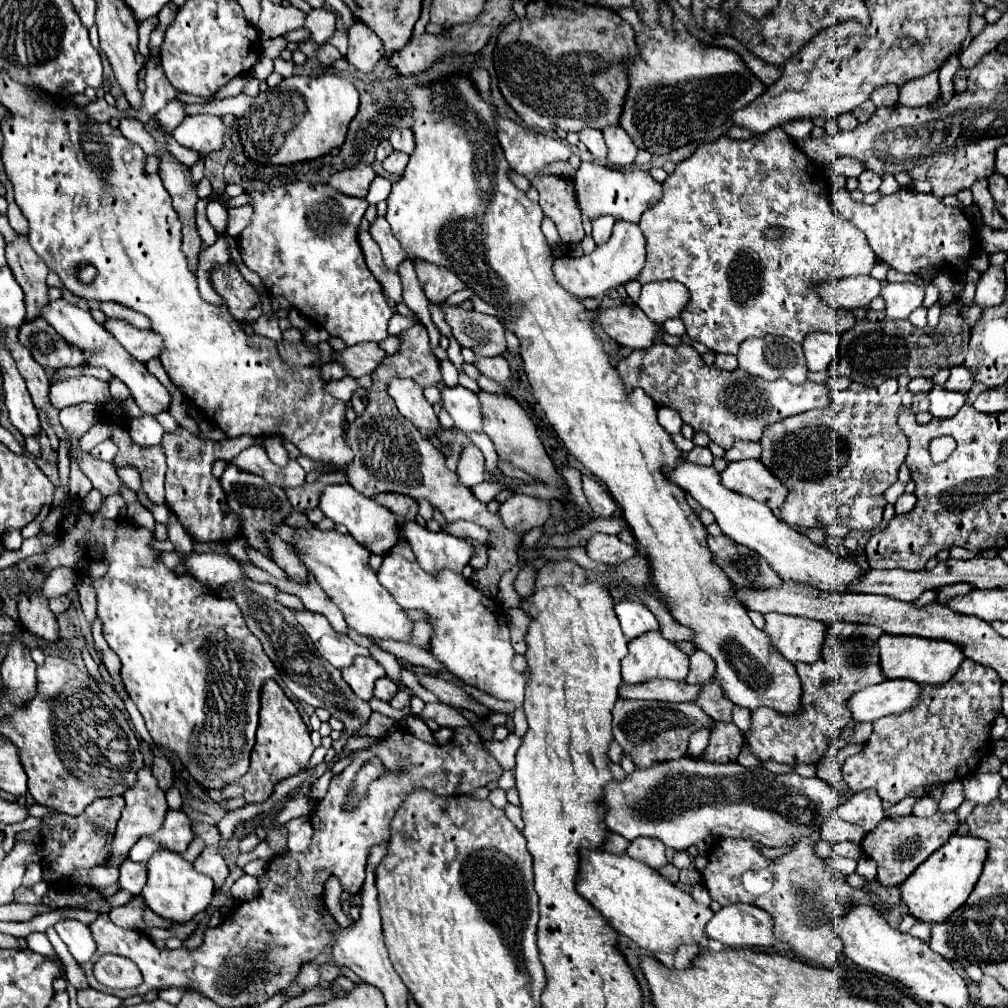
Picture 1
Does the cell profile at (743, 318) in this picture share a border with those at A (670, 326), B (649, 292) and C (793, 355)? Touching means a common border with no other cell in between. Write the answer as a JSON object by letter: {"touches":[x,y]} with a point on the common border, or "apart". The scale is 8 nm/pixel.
{"A":{"touches":[683,323]},"B":{"touches":[677,281]},"C":{"touches":[768,335]}}

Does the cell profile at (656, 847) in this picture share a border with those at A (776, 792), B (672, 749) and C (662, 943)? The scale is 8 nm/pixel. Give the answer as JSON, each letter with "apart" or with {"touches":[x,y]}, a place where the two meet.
{"A":{"touches":[651,837]},"B":"apart","C":{"touches":[641,861]}}

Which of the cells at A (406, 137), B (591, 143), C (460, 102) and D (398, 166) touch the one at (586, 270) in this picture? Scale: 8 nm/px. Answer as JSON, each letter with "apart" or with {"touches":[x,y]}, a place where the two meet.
{"A":"apart","B":"apart","C":{"touches":[559,284]},"D":"apart"}

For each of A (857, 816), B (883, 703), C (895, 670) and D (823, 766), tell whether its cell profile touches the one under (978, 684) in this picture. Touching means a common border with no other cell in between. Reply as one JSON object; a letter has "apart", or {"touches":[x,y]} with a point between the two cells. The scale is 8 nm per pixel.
{"A":{"touches":[873,789]},"B":{"touches":[899,713]},"C":{"touches":[947,680]},"D":{"touches":[841,776]}}

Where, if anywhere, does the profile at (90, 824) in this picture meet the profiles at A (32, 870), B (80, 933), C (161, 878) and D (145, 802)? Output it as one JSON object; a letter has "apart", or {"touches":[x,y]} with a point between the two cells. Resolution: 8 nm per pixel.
{"A":{"touches":[41,871]},"B":"apart","C":"apart","D":{"touches":[116,824]}}

